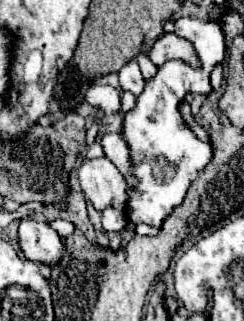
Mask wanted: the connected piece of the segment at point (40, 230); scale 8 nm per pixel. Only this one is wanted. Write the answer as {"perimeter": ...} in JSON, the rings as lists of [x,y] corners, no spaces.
{"perimeter":[[[20,220],[18,244],[24,258],[54,268],[66,254],[62,238],[46,220]]]}

